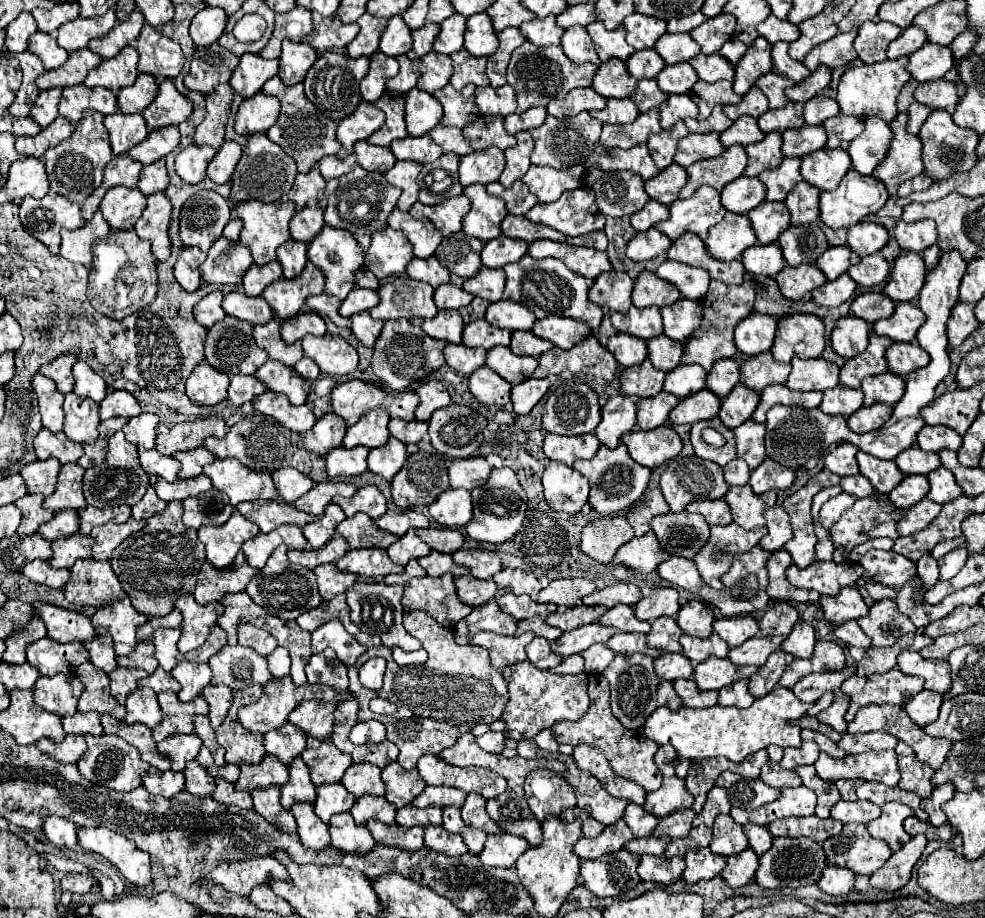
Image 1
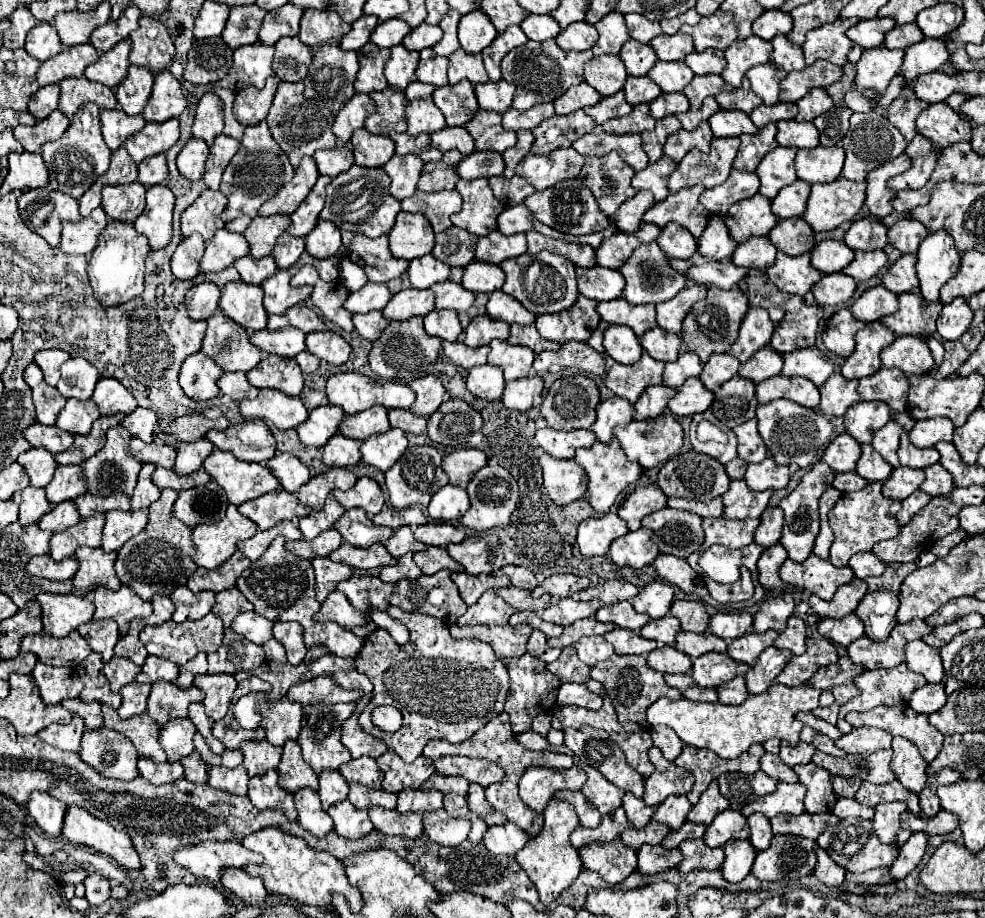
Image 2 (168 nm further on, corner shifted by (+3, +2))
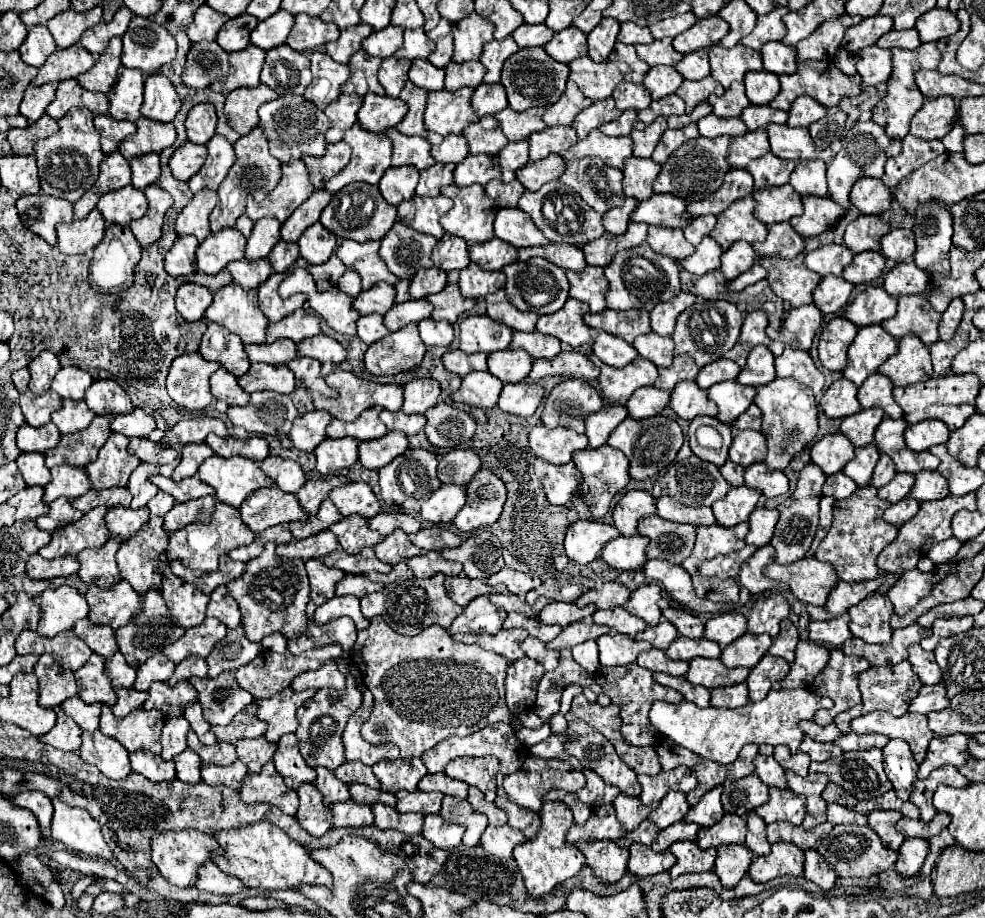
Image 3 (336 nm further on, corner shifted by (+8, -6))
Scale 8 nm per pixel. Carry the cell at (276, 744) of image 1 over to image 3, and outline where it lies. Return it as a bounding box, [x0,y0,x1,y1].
[258,686,316,742]

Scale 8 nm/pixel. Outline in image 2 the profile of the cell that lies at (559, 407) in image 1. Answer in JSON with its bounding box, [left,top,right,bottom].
[541,376,599,430]

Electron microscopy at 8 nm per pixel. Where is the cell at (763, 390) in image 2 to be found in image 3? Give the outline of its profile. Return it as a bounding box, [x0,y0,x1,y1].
[754,378,818,470]

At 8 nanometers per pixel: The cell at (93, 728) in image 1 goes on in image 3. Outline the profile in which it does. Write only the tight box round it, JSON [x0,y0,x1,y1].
[62,696,102,730]

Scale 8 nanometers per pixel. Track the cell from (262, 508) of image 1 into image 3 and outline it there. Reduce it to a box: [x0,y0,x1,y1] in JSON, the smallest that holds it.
[240,488,310,534]

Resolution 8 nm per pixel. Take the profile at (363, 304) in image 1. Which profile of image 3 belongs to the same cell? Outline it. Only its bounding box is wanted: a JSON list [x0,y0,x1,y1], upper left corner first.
[354,282,396,314]

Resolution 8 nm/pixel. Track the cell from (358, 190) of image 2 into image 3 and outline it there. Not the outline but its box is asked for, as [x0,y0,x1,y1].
[320,182,396,242]

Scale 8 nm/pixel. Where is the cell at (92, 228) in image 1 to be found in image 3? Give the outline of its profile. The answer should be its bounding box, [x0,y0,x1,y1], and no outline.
[58,210,106,254]

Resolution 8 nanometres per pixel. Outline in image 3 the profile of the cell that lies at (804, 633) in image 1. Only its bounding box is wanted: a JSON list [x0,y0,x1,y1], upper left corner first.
[770,618,798,662]

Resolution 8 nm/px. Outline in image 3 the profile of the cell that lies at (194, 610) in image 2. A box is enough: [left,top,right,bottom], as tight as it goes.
[160,554,210,626]

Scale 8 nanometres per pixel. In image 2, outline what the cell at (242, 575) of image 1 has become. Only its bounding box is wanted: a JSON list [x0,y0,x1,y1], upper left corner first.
[187,550,251,592]

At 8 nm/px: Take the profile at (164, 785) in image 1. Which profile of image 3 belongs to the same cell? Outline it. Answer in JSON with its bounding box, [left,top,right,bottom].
[130,750,176,782]

